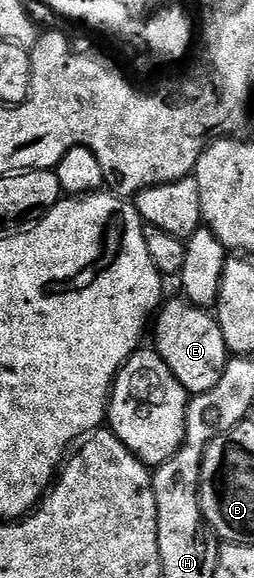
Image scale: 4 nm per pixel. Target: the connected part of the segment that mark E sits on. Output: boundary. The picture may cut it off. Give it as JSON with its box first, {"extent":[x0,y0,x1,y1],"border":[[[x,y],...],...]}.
{"extent":[152,298,228,394],"border":[[[184,298],[177,299],[167,299],[161,305],[152,328],[152,336],[154,332],[152,344],[160,354],[160,358],[168,362],[168,370],[176,374],[176,378],[187,392],[191,394],[207,392],[220,382],[226,369],[228,353],[224,334],[220,334],[217,319],[207,309],[197,308]]]}

